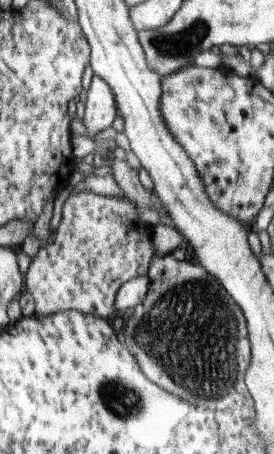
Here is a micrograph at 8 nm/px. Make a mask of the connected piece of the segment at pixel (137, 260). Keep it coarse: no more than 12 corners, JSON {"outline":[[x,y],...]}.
{"outline":[[70,194],[24,275],[36,313],[110,320],[156,256],[122,196]]}

